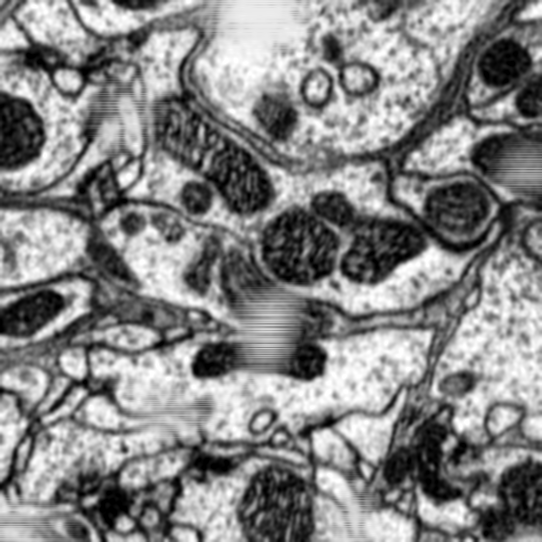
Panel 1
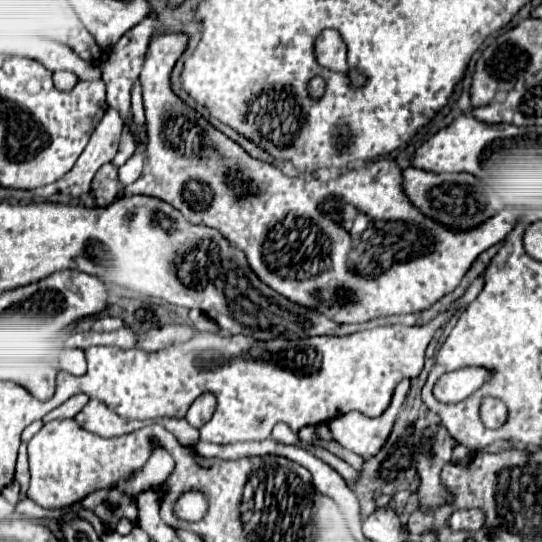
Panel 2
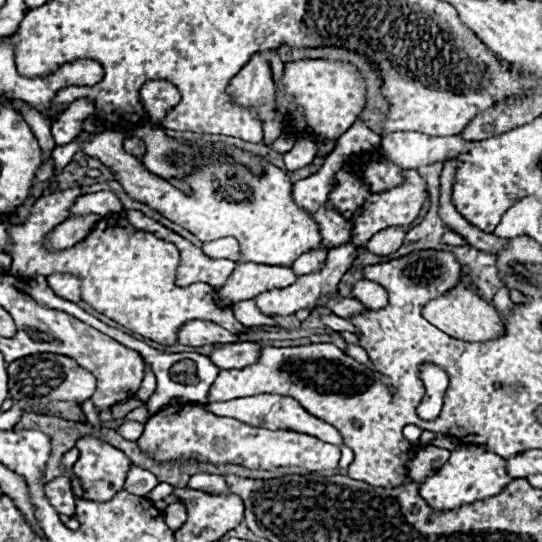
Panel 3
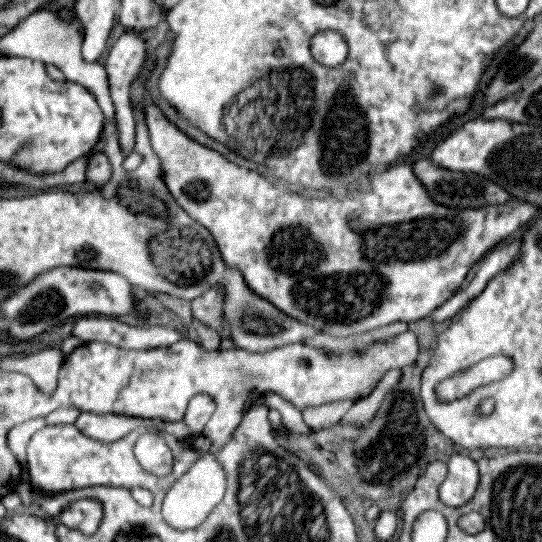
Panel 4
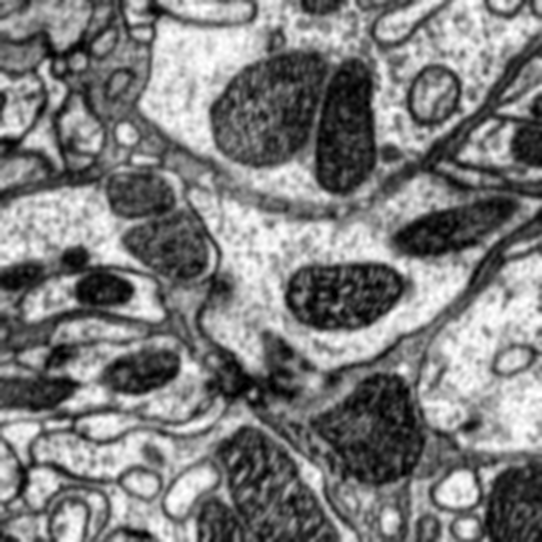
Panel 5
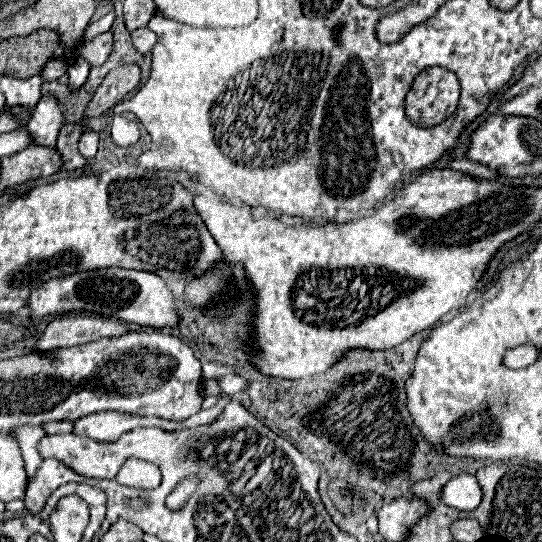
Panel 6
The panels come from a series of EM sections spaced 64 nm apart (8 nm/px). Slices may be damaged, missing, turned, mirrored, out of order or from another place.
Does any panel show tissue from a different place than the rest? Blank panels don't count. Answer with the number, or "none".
3

